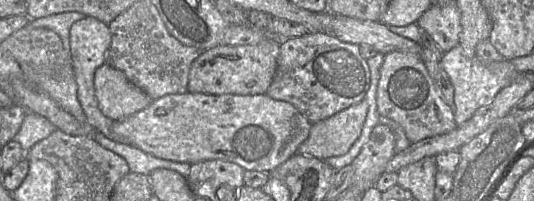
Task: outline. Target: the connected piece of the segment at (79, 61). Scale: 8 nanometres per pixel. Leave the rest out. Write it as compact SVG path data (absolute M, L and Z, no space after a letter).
M85 16L76 21L70 28L70 50L77 84L77 96L87 117L87 121L95 131L101 132L110 140L119 142L119 137L112 132L112 124L114 121L106 117L100 110L94 88L95 71L107 62L107 53L110 44L111 33L109 26L94 17Z

